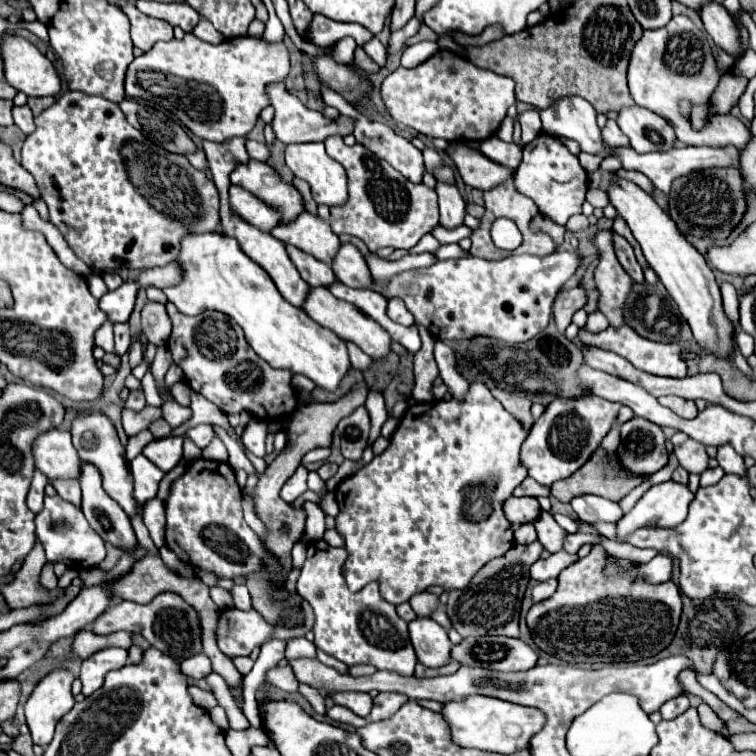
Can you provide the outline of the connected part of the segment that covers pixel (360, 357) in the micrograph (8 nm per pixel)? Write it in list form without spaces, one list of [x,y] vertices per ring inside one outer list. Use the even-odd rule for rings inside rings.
[[[346,340],[346,348],[348,348],[348,356],[350,356],[350,364],[354,366],[354,368],[358,368],[358,370],[364,370],[364,368],[368,368],[370,366],[370,362],[372,362],[372,358],[368,356],[368,354],[364,354],[354,342],[348,342]]]

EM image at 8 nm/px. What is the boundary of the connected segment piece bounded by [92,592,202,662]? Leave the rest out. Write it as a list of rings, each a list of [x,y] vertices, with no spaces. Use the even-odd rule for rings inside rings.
[[[164,592],[158,598],[154,598],[150,604],[136,604],[130,600],[122,600],[120,604],[110,606],[106,612],[102,612],[94,620],[94,634],[110,634],[110,632],[136,632],[142,634],[154,648],[160,652],[172,656],[174,660],[184,660],[186,656],[194,656],[202,650],[202,640],[200,640],[200,624],[198,624],[198,614],[192,606],[182,602],[178,594]]]

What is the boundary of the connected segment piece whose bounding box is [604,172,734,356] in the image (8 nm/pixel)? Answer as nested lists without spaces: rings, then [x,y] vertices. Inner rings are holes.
[[[606,172],[606,194],[610,204],[616,208],[618,216],[626,220],[634,238],[642,246],[642,252],[648,264],[656,270],[658,278],[670,292],[672,300],[678,304],[680,314],[690,324],[696,342],[702,350],[712,352],[716,356],[730,356],[732,354],[732,334],[734,328],[724,314],[720,288],[716,284],[714,272],[704,260],[704,256],[678,232],[676,224],[670,216],[654,202],[650,194],[646,194],[640,186],[626,178],[618,178],[616,172]]]

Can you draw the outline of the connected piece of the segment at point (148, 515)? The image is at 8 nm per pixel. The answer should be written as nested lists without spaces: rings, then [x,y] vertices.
[[[158,498],[150,500],[150,502],[144,506],[142,518],[144,518],[146,528],[150,530],[150,538],[152,538],[154,546],[156,546],[158,550],[160,550],[162,546],[166,546],[166,540],[164,540],[164,524],[166,524],[164,502],[158,500]]]

